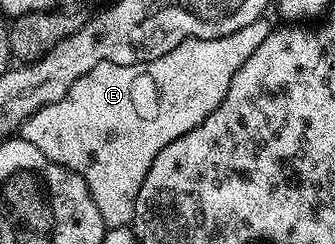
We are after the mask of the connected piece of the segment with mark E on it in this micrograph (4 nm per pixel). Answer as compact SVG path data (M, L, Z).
M266 17L257 19L252 21L252 25L244 25L244 29L236 29L236 33L228 33L219 39L184 39L180 45L176 45L176 49L164 53L164 57L156 57L156 61L136 65L98 63L96 69L84 73L84 77L77 79L68 89L68 93L64 93L64 97L60 97L60 101L56 101L52 105L44 105L44 109L40 109L35 115L28 117L28 121L24 121L21 125L21 138L36 145L36 149L40 149L40 153L44 153L44 157L51 159L56 165L66 167L81 177L84 185L88 185L88 193L92 197L92 201L96 201L96 209L100 209L100 217L106 222L107 228L130 227L134 222L136 197L140 193L140 185L144 185L144 177L148 177L148 169L152 169L152 161L160 153L160 149L172 145L172 141L176 141L180 136L187 135L192 129L199 127L218 108L220 101L224 101L224 97L228 93L228 85L232 85L232 77L236 77L240 65L244 65L244 61L248 61L248 57L252 57L252 53L256 53L256 48L264 42L264 37L270 35L272 23L269 23L268 20L269 18Z

